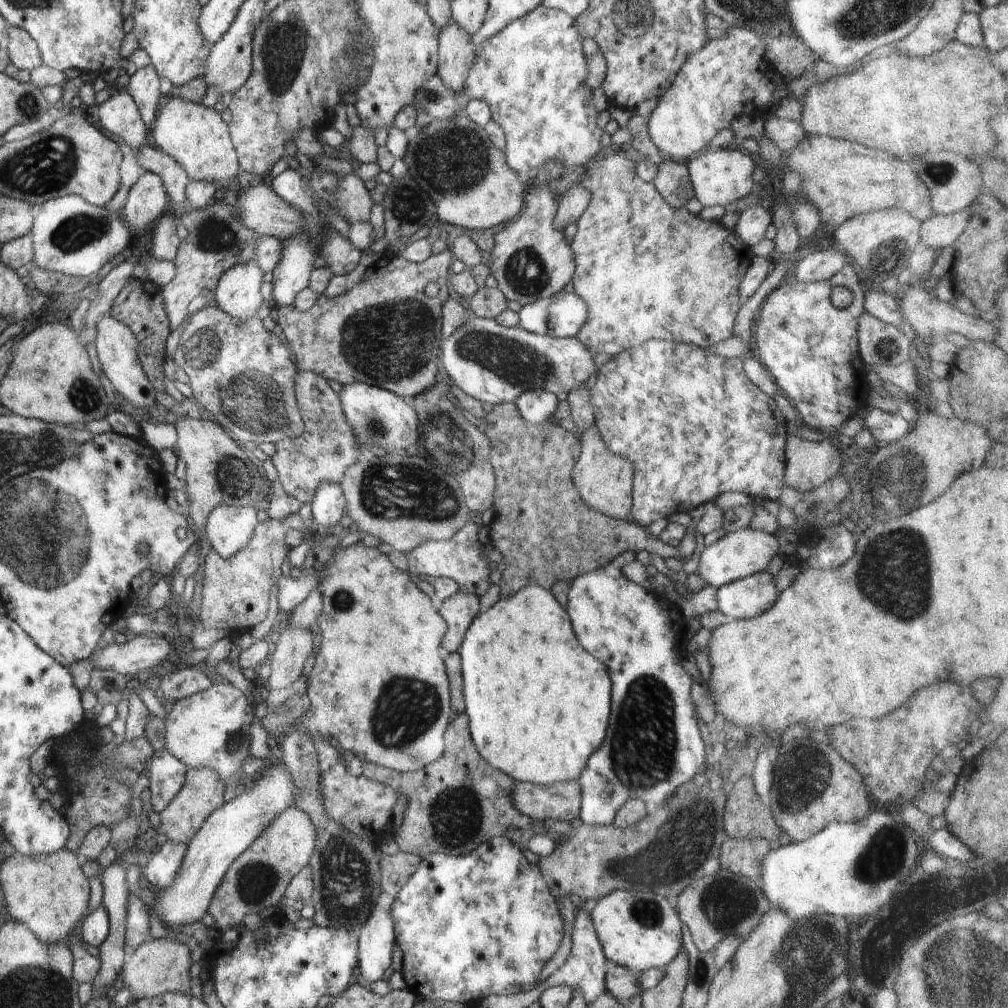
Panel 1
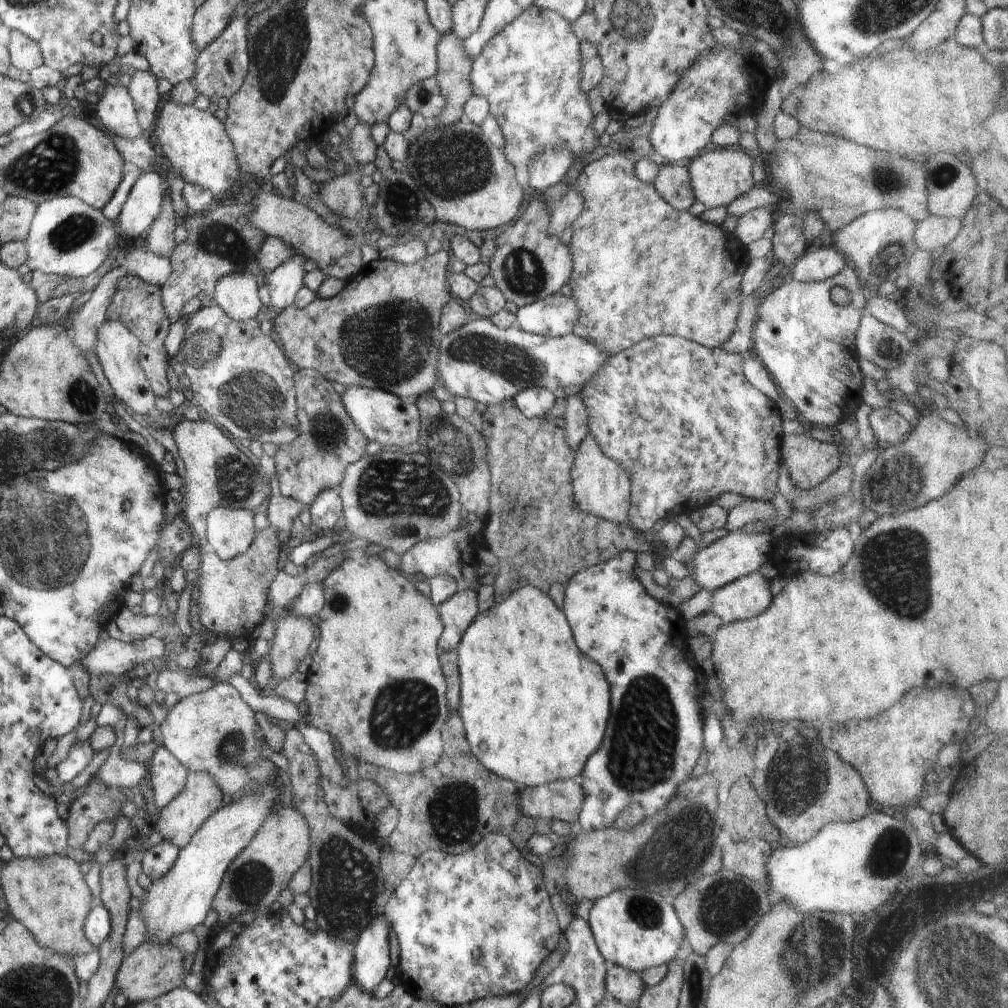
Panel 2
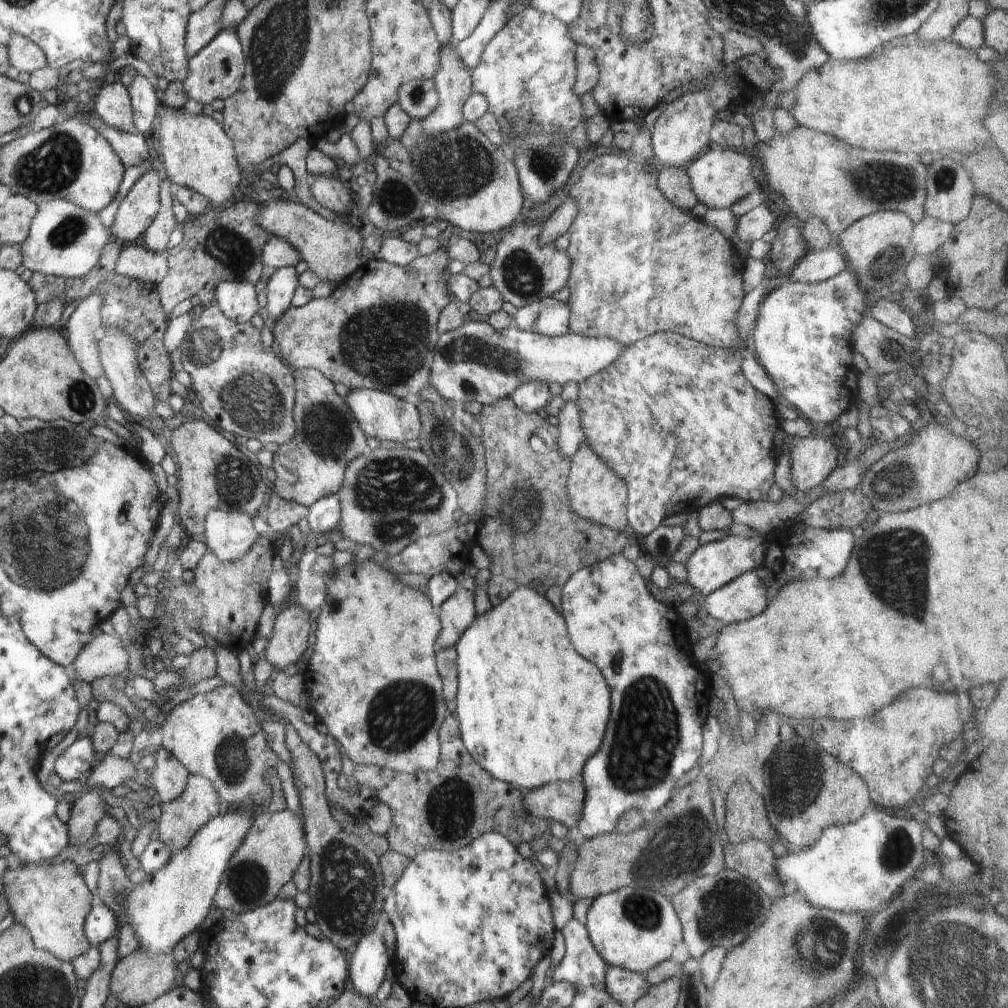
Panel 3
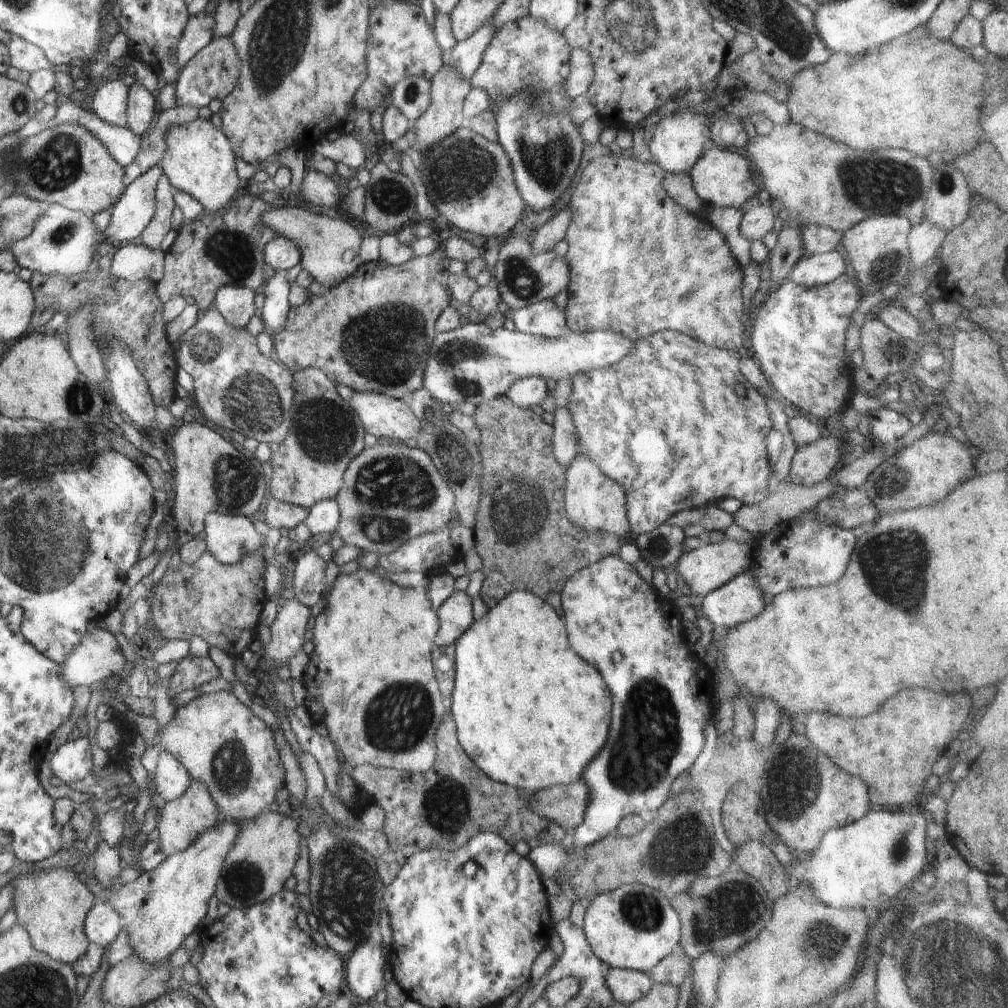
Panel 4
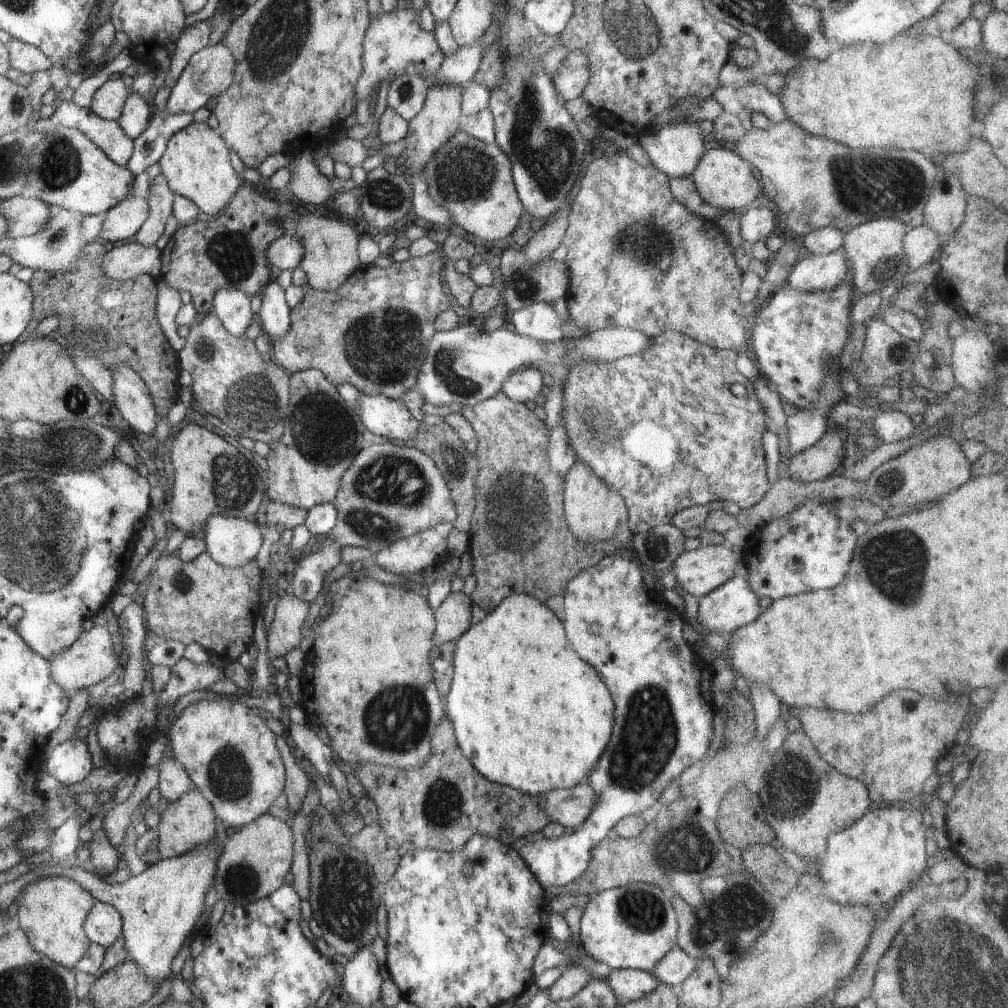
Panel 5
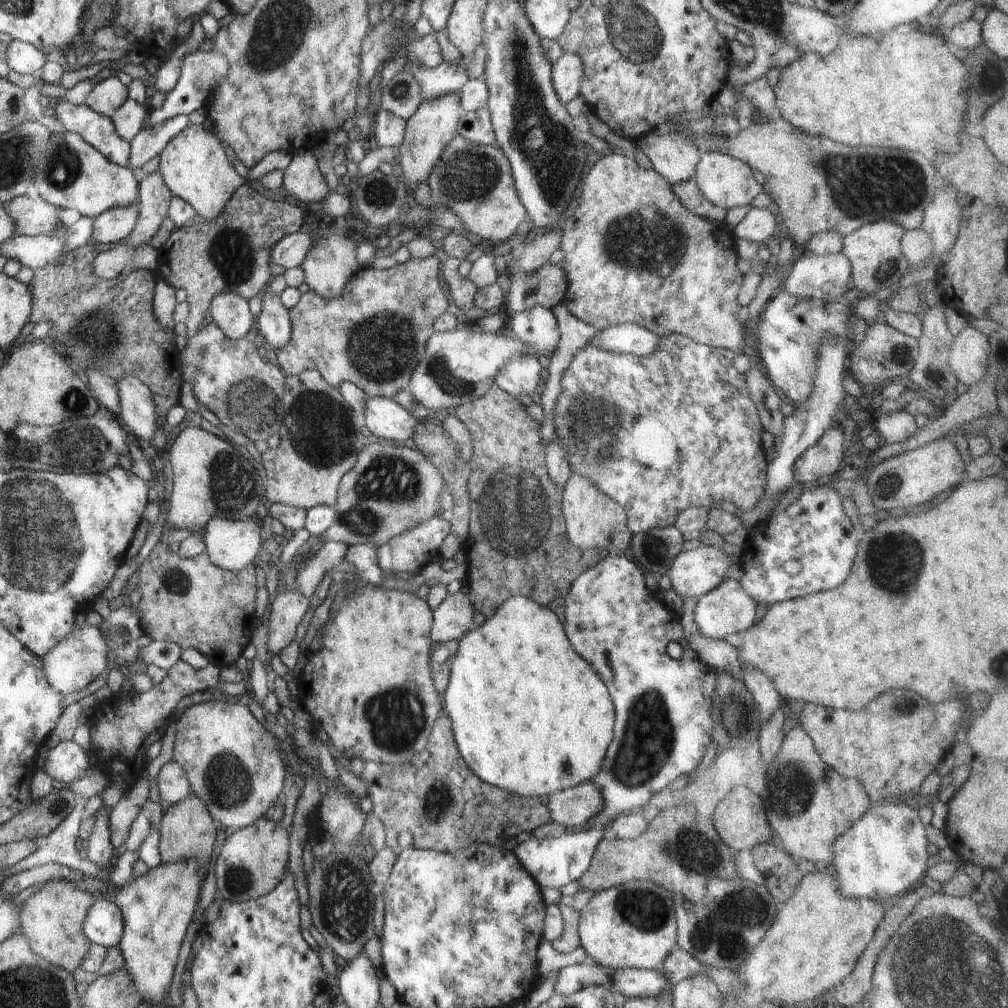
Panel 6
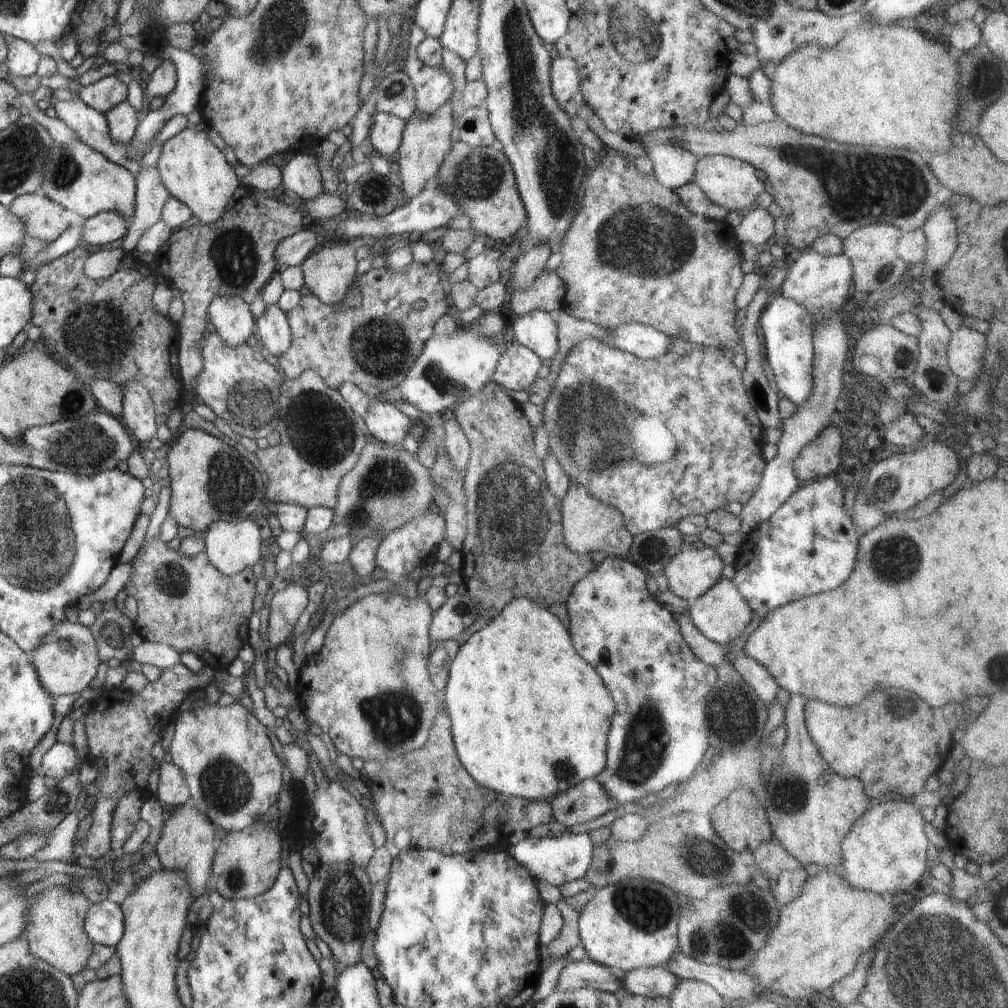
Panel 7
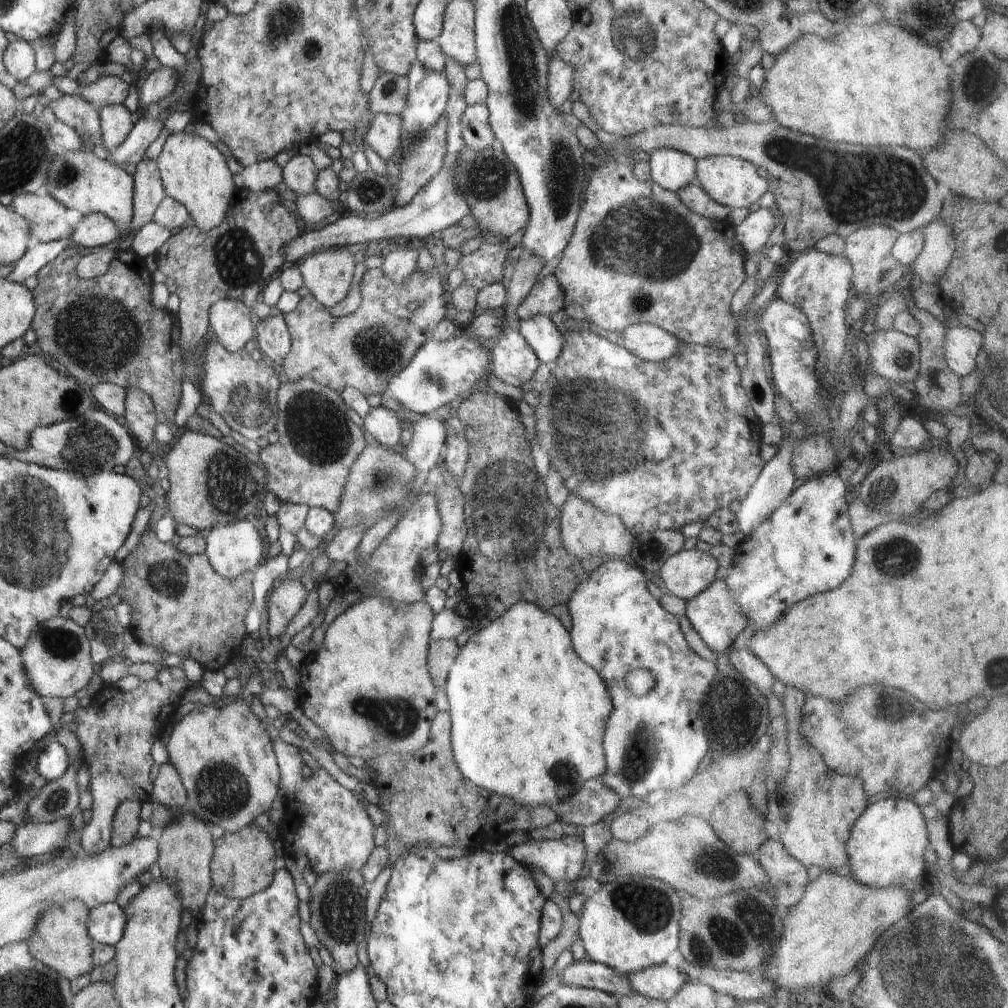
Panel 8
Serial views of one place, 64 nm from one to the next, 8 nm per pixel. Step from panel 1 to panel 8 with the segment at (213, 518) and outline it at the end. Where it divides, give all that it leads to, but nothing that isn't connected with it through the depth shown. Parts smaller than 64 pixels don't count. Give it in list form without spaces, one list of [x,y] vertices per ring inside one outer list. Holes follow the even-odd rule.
[[[243,519],[226,524],[216,524],[205,533],[206,548],[205,555],[208,557],[212,568],[226,579],[236,578],[243,572],[254,570],[261,564],[266,550],[261,541],[258,530],[252,526],[252,522]]]

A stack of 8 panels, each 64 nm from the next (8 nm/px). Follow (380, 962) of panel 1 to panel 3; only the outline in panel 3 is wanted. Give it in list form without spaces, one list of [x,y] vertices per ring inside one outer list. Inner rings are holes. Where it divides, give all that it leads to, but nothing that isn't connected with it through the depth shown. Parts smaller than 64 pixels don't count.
[[[378,928],[370,934],[364,934],[360,942],[349,951],[348,960],[350,987],[373,1000],[386,978],[386,968],[391,964],[382,930]]]

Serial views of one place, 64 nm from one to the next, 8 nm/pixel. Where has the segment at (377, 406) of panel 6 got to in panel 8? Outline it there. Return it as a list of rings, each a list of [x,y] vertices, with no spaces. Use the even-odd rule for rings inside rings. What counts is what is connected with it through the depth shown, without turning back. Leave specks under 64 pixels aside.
[[[384,406],[371,407],[363,419],[366,432],[382,447],[392,449],[400,442],[401,422],[404,420],[401,414]]]

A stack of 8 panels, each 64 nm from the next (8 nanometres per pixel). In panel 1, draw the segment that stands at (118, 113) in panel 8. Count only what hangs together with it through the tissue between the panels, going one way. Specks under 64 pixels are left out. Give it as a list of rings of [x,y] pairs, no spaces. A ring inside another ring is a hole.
[[[149,64],[137,69],[124,89],[136,102],[145,126],[151,127],[164,100],[160,93],[160,78],[154,66]]]

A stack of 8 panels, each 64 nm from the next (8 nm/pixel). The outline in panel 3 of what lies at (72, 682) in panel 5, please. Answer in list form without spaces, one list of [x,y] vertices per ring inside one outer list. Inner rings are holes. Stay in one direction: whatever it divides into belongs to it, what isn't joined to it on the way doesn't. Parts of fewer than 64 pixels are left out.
[[[107,633],[96,634],[88,646],[80,652],[80,656],[71,664],[70,668],[76,672],[78,678],[84,682],[96,680],[98,676],[114,676],[126,668],[126,652],[118,642],[118,636],[108,636]]]

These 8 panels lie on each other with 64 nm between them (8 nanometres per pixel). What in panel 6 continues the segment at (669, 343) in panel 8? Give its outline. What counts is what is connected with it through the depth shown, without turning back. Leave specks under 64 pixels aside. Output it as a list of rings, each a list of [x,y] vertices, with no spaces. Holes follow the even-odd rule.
[[[624,323],[598,330],[590,340],[602,352],[650,356],[660,344],[660,336],[637,324]]]

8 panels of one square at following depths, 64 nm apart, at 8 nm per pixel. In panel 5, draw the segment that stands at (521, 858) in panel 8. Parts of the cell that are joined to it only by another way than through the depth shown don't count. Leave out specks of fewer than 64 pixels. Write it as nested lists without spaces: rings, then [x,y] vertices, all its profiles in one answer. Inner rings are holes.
[[[620,553],[609,555],[596,565],[580,571],[567,584],[563,596],[563,611],[566,614],[564,628],[566,636],[578,654],[578,658],[592,664],[604,684],[608,686],[614,698],[614,732],[608,740],[594,770],[588,774],[586,782],[596,792],[596,806],[580,828],[571,836],[555,842],[536,837],[524,841],[517,847],[522,860],[526,862],[538,882],[545,889],[547,886],[570,885],[588,866],[592,848],[601,840],[613,834],[613,828],[630,815],[642,815],[648,806],[658,802],[661,793],[678,776],[684,776],[684,770],[694,762],[702,760],[710,740],[713,738],[712,720],[716,713],[708,682],[710,668],[696,654],[682,636],[683,614],[662,598],[655,588],[650,590],[642,579],[637,562],[625,560]]]

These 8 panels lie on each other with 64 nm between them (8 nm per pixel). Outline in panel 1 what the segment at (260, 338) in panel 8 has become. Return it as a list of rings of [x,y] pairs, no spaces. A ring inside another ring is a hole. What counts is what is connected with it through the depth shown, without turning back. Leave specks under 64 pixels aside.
[[[300,166],[298,170],[287,167],[278,176],[268,179],[272,190],[284,202],[289,202],[290,206],[298,208],[306,218],[306,234],[298,234],[298,236],[292,236],[290,240],[281,242],[283,246],[282,258],[268,275],[272,282],[273,304],[278,308],[292,305],[298,292],[308,288],[310,276],[314,272],[315,259],[321,256],[320,248],[322,248],[326,236],[335,231],[329,223],[328,216],[320,210],[320,206],[327,205],[329,212],[338,213],[336,206],[334,206],[334,194],[338,190],[338,180],[340,180],[340,177],[336,172],[325,170],[321,166],[314,171],[312,169],[311,172],[303,166]]]

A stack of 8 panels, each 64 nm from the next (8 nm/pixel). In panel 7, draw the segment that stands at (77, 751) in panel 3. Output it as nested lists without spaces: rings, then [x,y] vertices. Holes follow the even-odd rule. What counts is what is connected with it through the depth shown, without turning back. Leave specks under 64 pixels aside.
[[[54,743],[42,758],[42,772],[48,780],[57,782],[68,778],[78,764],[78,754],[74,745]]]

